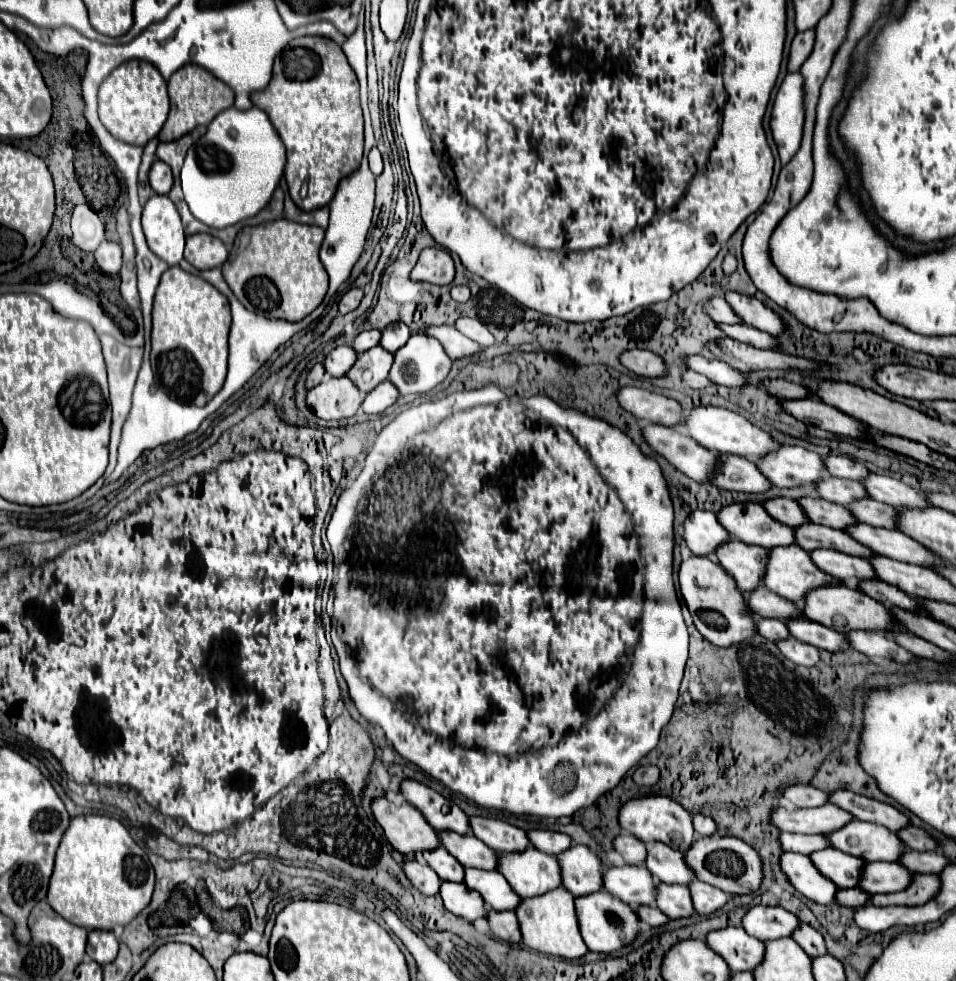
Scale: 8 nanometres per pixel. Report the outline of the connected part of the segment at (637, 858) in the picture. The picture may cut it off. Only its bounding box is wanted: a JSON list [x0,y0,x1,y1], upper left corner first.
[613,832,647,866]

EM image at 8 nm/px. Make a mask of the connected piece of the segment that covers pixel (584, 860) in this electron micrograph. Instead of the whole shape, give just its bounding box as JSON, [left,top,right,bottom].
[557,846,603,896]

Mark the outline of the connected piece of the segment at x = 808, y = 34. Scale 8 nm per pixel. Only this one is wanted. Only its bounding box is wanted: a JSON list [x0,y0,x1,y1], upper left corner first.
[787,28,815,72]

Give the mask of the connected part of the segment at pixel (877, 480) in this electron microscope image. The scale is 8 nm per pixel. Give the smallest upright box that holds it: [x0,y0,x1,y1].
[863,474,931,510]

